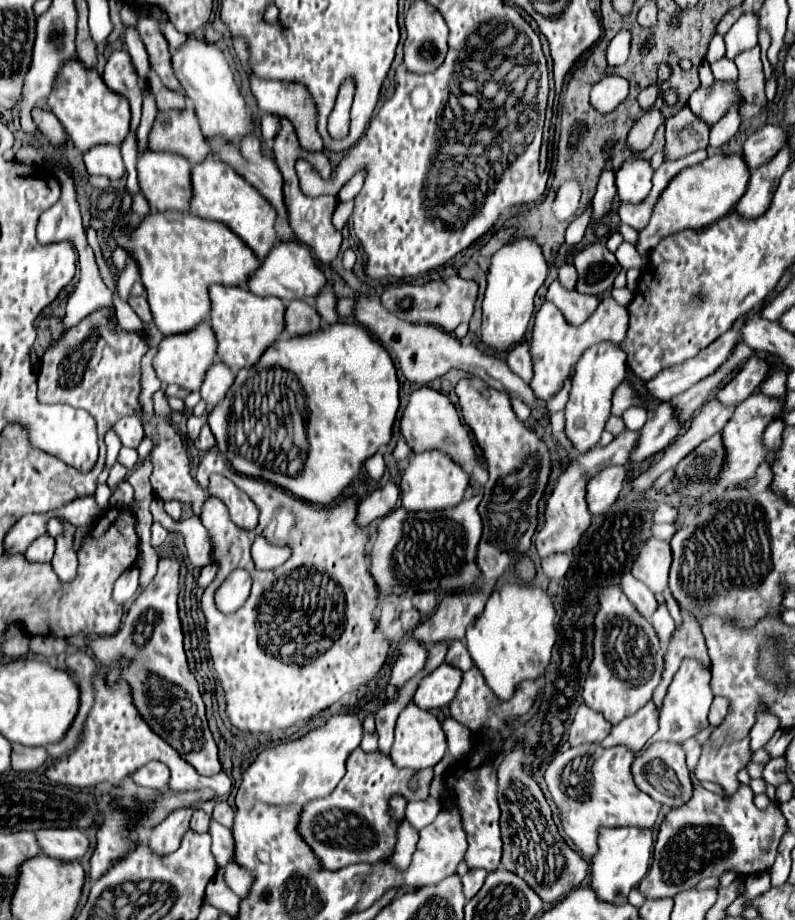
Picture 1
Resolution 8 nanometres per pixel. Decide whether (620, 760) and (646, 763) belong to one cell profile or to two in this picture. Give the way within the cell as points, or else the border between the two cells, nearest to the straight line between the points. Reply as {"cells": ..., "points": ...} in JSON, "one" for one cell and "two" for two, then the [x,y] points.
{"cells":"two","points":[[634,757],[631,764],[631,774],[633,775],[635,786],[653,800],[660,802],[662,807]]}

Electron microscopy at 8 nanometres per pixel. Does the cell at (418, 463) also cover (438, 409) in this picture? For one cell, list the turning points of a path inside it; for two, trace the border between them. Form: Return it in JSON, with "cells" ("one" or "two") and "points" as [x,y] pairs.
{"cells":"two","points":[[412,453],[420,454],[421,452],[431,450],[440,450],[451,456],[457,464],[460,464],[460,467],[463,467],[465,472],[471,474]]}

